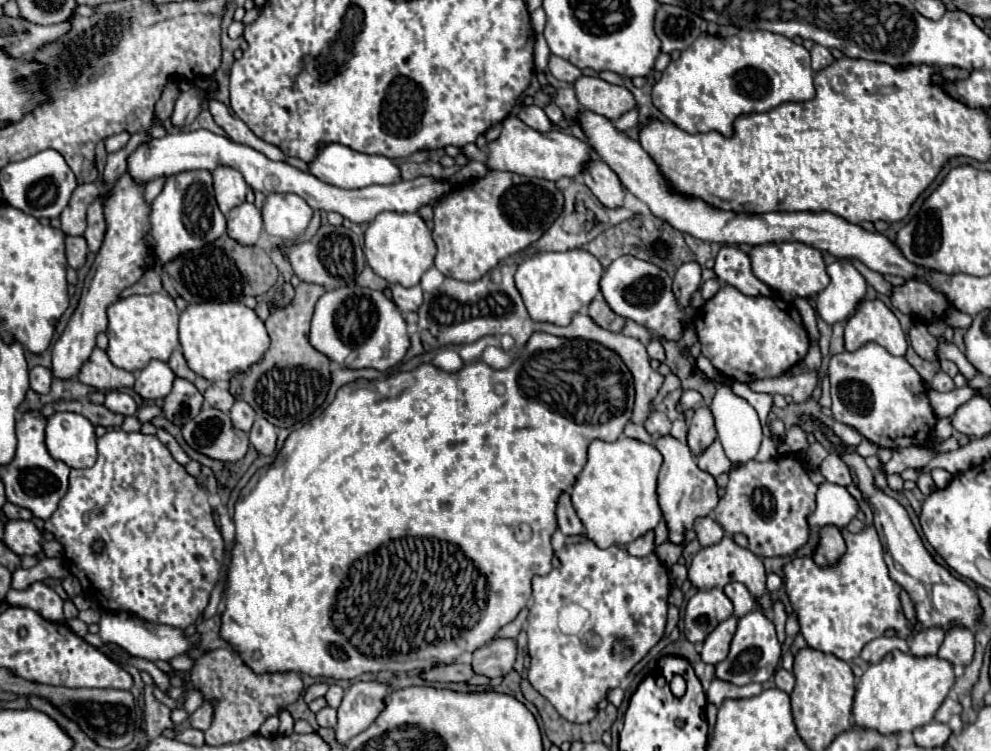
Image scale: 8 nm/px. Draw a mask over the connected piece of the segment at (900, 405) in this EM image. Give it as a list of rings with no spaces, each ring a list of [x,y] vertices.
[[[870,341],[856,351],[832,355],[828,369],[834,419],[854,427],[874,445],[890,449],[924,445],[934,433],[936,415],[922,377],[904,357],[894,357],[884,347]]]

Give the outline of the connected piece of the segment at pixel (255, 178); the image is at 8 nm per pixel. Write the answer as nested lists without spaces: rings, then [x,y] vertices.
[[[206,129],[198,131],[176,131],[168,133],[162,139],[152,139],[150,143],[140,145],[130,157],[128,157],[128,173],[138,183],[154,181],[156,177],[176,175],[182,171],[194,171],[194,169],[206,169],[214,171],[220,165],[228,165],[236,171],[240,171],[246,179],[246,183],[262,191],[264,195],[270,193],[294,193],[300,195],[312,209],[320,211],[336,211],[342,217],[350,219],[352,223],[370,223],[378,213],[382,211],[396,211],[396,213],[416,213],[422,205],[434,205],[436,201],[444,199],[450,193],[450,183],[442,183],[434,177],[416,177],[412,181],[400,181],[390,185],[370,185],[364,189],[338,189],[330,187],[328,183],[322,183],[320,179],[312,177],[312,173],[304,173],[288,163],[282,161],[270,161],[264,153],[234,143],[232,139],[224,135],[216,135]]]

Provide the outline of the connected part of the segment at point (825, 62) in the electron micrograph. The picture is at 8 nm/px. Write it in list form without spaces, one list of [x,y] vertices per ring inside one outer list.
[[[814,45],[814,47],[810,49],[810,55],[812,55],[812,69],[814,69],[814,71],[820,71],[820,69],[828,67],[828,65],[834,61],[830,49],[826,49],[826,47],[822,47],[822,45]]]

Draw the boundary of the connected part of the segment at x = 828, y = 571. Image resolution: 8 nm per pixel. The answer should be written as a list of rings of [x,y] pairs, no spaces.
[[[844,527],[842,535],[846,551],[838,563],[818,567],[812,557],[804,555],[794,557],[782,567],[782,571],[790,609],[796,613],[806,643],[818,651],[832,653],[838,659],[852,661],[860,655],[866,643],[884,635],[888,629],[892,629],[900,639],[908,639],[912,629],[900,603],[902,587],[888,575],[876,529],[866,527],[860,533],[850,533]]]

